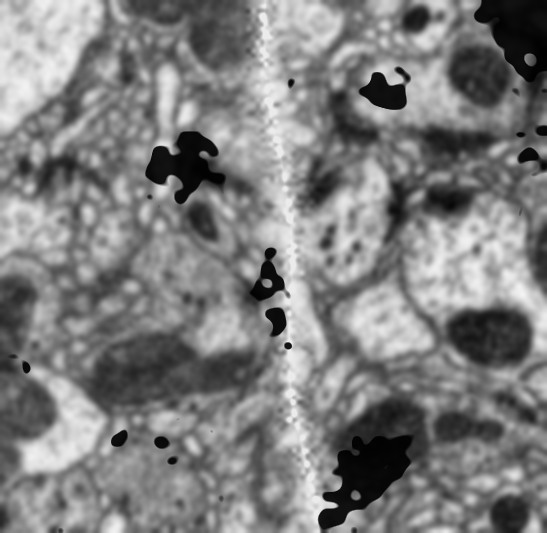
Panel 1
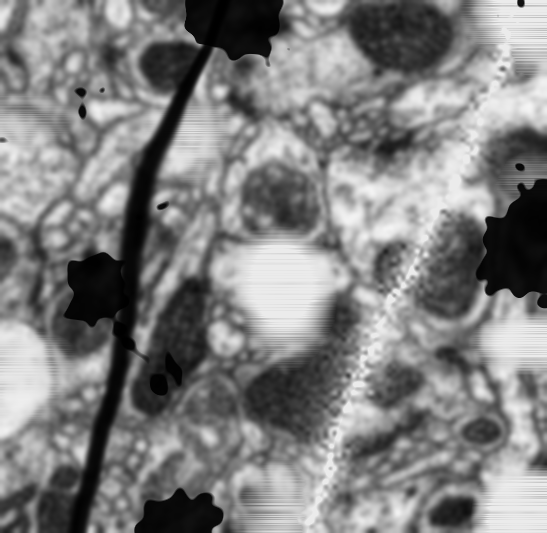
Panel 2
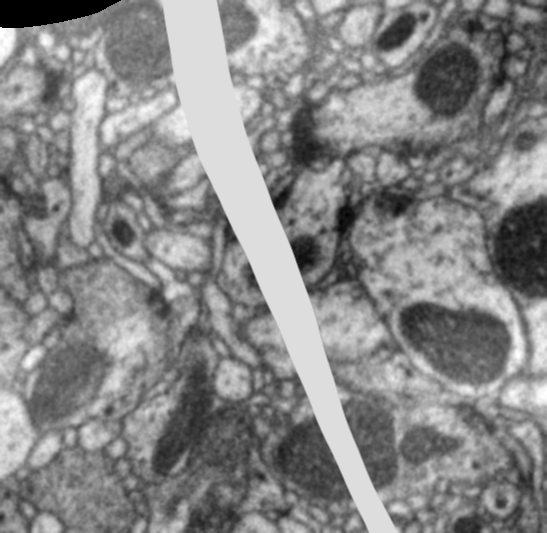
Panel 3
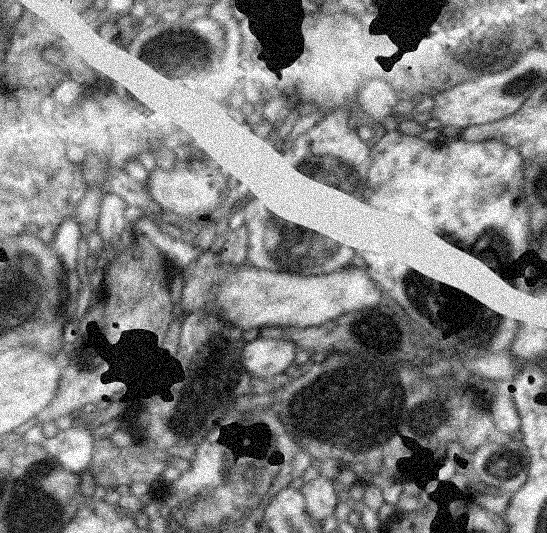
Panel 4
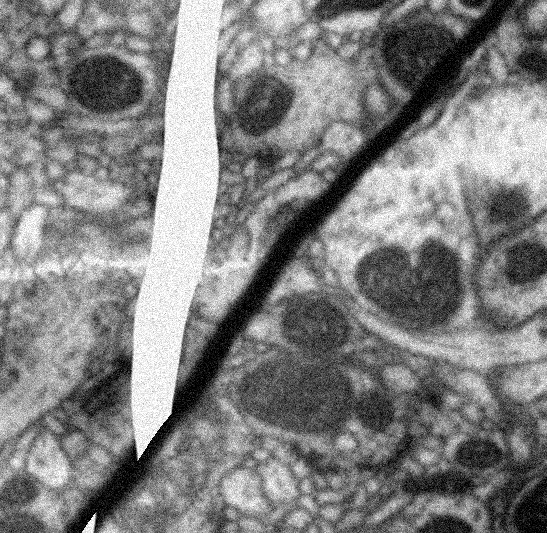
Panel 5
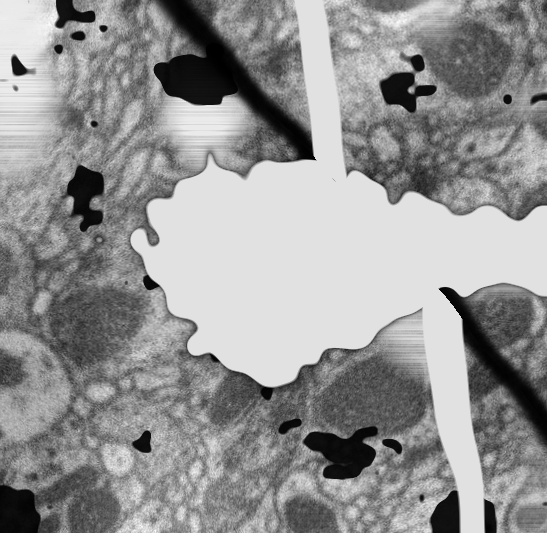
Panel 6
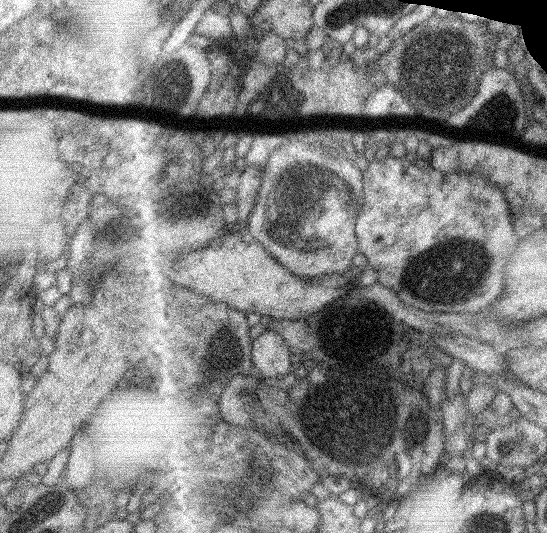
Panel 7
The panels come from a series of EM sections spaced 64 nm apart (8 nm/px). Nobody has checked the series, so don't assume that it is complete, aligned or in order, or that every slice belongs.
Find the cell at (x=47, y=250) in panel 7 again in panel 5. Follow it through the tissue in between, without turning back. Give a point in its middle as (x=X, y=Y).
(x=0, y=232)

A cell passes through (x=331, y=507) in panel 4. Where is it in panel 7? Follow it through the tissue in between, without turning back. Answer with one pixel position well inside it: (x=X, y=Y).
(x=342, y=528)

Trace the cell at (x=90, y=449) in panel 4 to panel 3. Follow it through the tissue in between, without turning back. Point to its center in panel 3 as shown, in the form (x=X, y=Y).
(x=48, y=529)

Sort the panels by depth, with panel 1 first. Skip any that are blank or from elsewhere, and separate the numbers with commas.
1, 3, 6, 2, 4, 5, 7

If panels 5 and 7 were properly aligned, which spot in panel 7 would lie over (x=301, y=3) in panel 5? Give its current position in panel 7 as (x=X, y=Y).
(x=319, y=10)

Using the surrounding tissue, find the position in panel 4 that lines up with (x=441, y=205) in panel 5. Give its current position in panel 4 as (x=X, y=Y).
(x=494, y=184)

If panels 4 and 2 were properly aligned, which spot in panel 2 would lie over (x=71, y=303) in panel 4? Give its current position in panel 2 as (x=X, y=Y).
(x=41, y=275)

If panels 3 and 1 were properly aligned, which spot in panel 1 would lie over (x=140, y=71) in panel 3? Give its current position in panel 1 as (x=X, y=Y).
(x=220, y=62)

